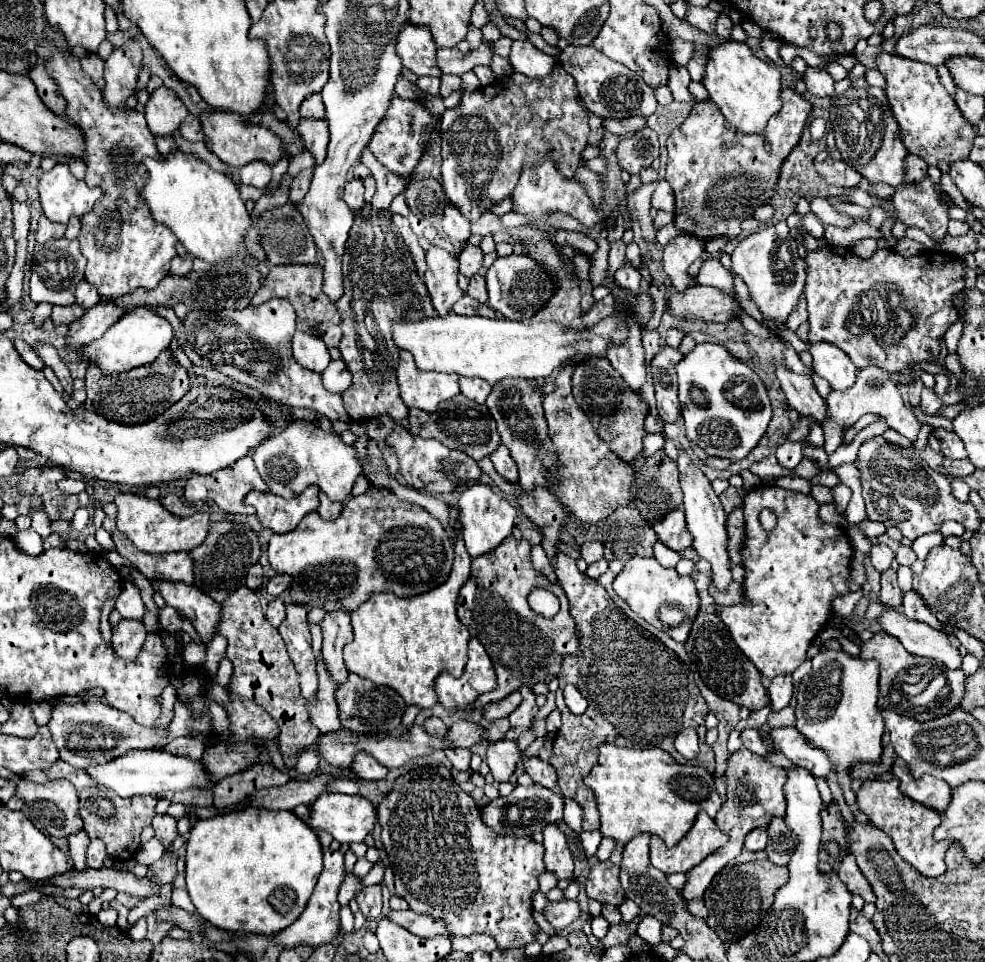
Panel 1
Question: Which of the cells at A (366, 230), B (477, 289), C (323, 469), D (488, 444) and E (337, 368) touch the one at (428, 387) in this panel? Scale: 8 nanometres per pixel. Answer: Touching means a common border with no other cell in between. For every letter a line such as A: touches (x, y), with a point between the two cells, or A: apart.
A: touches (397, 382)
B: apart
C: apart
D: touches (436, 407)
E: apart

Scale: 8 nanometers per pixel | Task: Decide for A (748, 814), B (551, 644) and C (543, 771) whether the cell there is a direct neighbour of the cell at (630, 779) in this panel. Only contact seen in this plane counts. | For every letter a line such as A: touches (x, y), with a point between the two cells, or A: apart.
A: touches (719, 810)
B: apart
C: apart

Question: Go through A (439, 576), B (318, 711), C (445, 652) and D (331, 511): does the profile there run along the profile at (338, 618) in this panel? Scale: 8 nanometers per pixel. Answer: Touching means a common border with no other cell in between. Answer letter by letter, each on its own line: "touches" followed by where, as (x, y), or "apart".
A: touches (338, 609)
B: touches (329, 671)
C: touches (347, 643)
D: apart

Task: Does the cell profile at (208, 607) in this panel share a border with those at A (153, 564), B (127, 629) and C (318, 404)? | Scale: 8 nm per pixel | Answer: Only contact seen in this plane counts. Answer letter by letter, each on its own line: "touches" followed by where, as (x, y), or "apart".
A: touches (172, 581)
B: apart
C: apart

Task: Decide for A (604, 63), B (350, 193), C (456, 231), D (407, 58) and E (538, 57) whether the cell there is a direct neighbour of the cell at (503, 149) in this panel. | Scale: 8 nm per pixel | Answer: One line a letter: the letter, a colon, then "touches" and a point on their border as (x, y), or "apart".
A: touches (575, 87)
B: apart
C: touches (458, 210)
D: apart
E: touches (535, 78)

